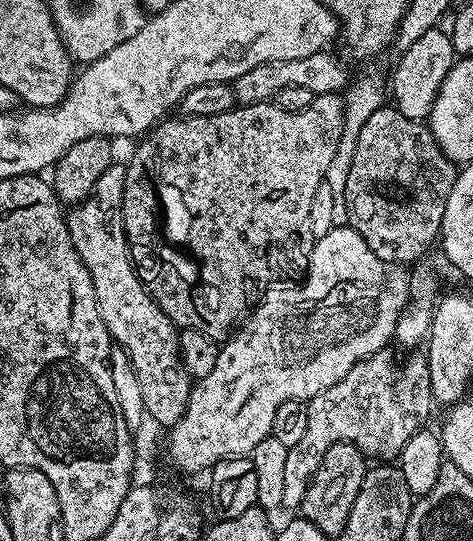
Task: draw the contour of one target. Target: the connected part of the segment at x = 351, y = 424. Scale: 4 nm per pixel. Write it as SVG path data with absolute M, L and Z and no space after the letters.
M390 348L376 351L363 362L356 363L344 380L305 403L308 428L300 444L290 446L284 471L282 506L285 509L297 511L301 507L310 478L316 468L320 468L320 460L324 460L324 452L328 452L332 444L350 442L367 456L375 454L378 457L375 459L390 460L416 431L429 423L426 421L430 418L430 406L433 407L435 401L425 353L411 353L414 355L404 359L398 370L392 351Z

